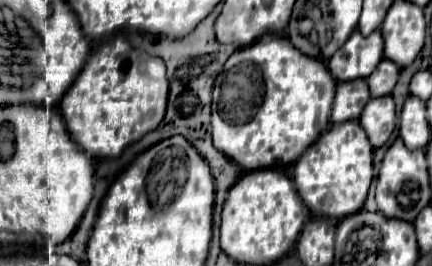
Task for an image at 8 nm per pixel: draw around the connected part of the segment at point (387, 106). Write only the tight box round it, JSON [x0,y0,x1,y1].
[360,96,396,148]

